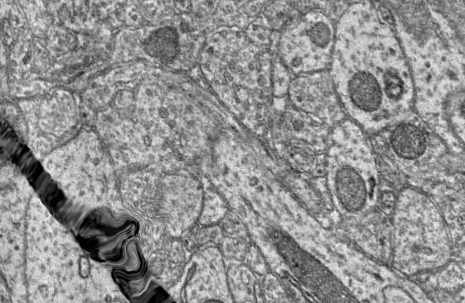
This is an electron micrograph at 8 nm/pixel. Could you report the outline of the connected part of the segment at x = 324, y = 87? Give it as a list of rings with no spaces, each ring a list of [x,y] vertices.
[[[329,69],[293,76],[288,99],[294,107],[313,116],[329,128],[347,118]]]

